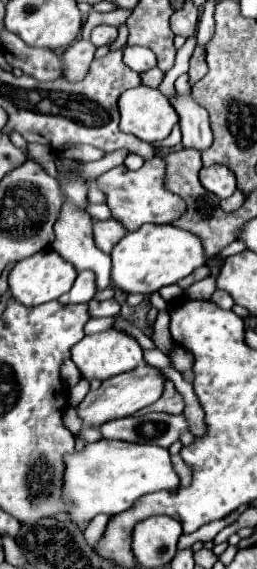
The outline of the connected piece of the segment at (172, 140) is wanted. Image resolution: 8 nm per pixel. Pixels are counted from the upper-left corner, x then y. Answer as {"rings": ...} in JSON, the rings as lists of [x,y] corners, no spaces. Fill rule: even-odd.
{"rings":[[[177,123],[171,132],[171,134],[164,140],[156,143],[152,143],[154,147],[175,147],[181,143],[182,134],[180,130],[180,126]]]}

